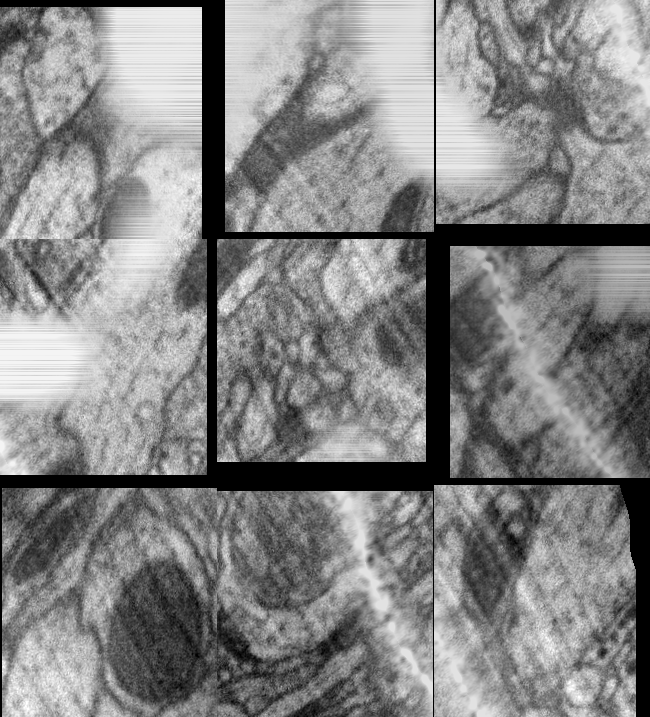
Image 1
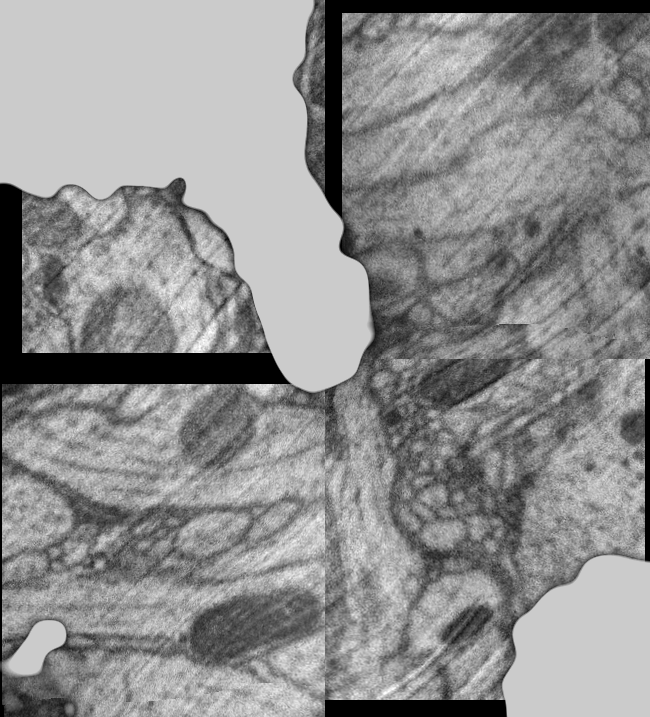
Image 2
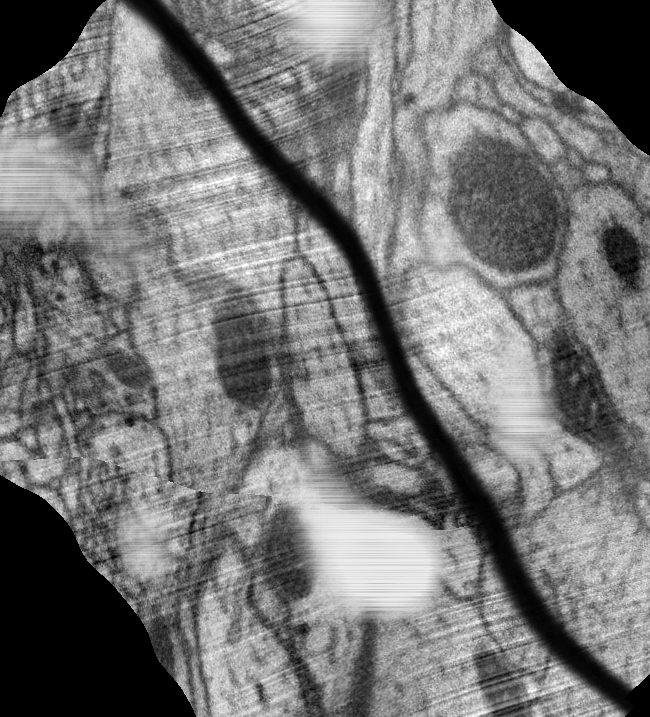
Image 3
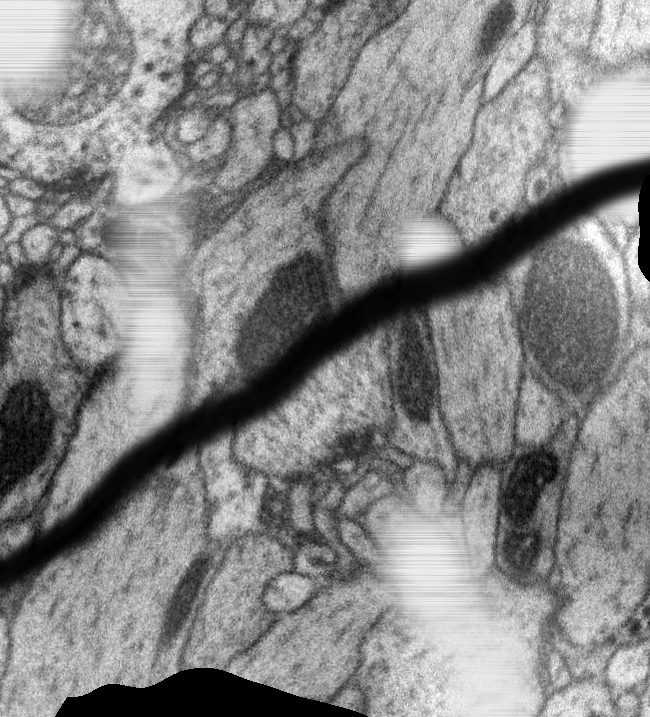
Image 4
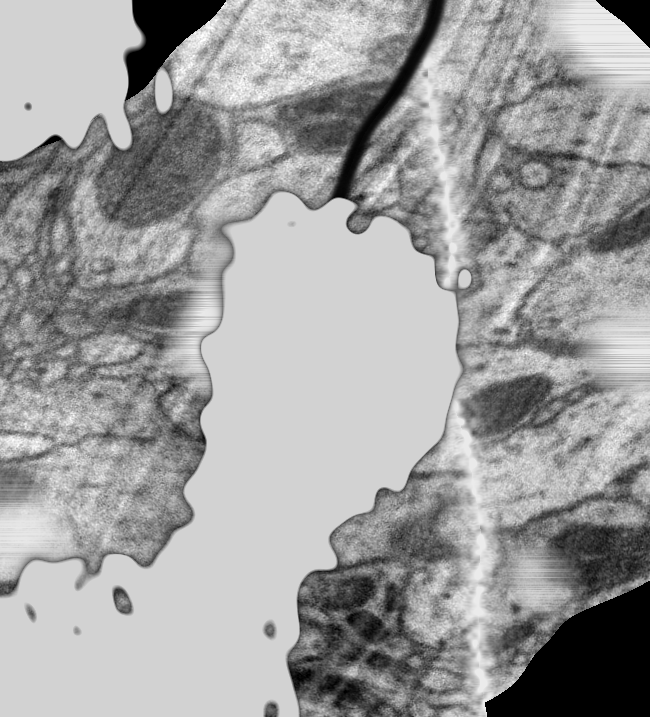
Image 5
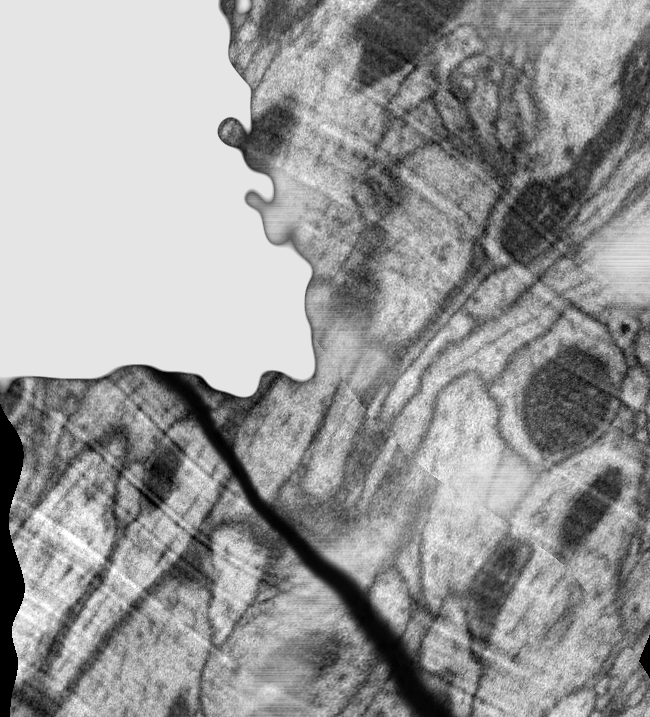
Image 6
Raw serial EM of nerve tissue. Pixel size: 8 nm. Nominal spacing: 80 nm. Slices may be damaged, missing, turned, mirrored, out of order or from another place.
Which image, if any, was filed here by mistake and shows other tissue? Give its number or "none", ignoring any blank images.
2

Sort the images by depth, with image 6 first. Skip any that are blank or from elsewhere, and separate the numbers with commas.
6, 3, 1, 5, 4

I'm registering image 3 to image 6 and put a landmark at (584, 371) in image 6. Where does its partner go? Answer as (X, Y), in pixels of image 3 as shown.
(498, 173)

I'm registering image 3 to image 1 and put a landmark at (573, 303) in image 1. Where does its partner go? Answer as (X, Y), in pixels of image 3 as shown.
(316, 297)

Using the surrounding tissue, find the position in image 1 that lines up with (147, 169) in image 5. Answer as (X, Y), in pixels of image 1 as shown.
(163, 611)

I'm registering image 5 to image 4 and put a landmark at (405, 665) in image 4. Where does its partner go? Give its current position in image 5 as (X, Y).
(514, 60)

